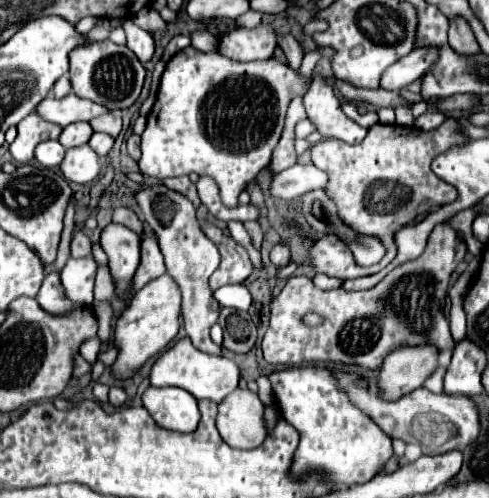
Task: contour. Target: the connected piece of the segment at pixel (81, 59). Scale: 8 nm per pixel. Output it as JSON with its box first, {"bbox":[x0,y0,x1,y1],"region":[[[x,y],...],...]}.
{"bbox":[69,39,145,109],"region":[[[107,39],[73,49],[69,55],[69,77],[75,95],[95,101],[107,109],[127,109],[137,101],[143,89],[145,67],[137,55],[131,53],[131,49],[125,45],[115,45]]]}

